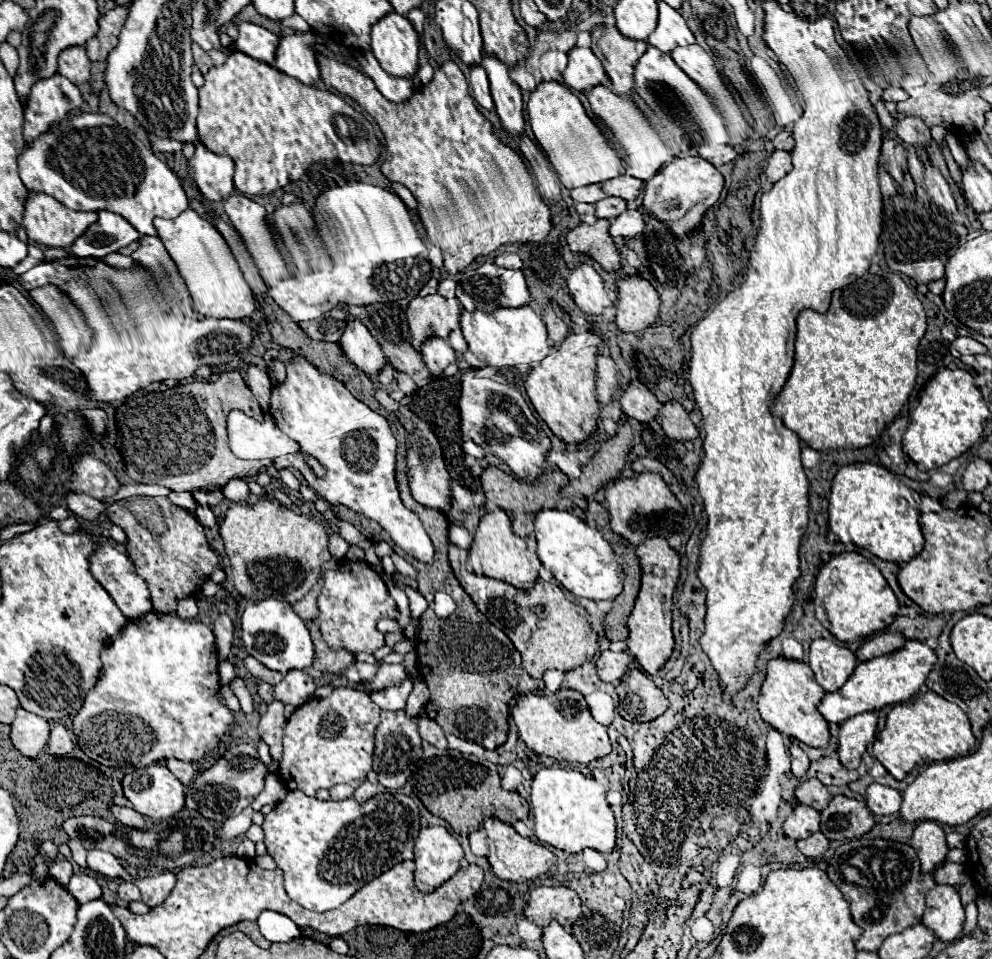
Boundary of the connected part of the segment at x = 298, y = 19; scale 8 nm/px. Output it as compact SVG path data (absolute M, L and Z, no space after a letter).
M292 14L282 24L288 26L288 28L292 28L292 30L298 30L298 32L312 32L312 28L306 24L306 20L302 20L302 16L298 16L298 14Z

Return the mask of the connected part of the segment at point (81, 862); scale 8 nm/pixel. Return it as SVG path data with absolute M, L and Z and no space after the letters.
M70 840L68 842L68 846L72 848L72 859L78 866L82 866L82 868L86 868L86 848L80 844L80 842L76 842L76 840Z

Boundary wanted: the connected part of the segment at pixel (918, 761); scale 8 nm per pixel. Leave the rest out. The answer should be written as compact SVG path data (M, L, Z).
M926 692L892 708L886 718L886 728L878 732L874 742L874 756L896 780L904 780L914 768L924 768L930 762L968 756L974 746L976 738L970 730L970 720L964 710L936 692Z

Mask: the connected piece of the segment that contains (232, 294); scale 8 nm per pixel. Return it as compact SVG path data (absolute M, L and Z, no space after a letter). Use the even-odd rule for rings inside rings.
M194 210L182 212L178 218L164 220L154 218L158 238L166 246L168 254L176 262L180 276L186 280L186 286L192 294L194 308L198 314L208 318L250 318L256 310L256 298L242 272L236 258L232 256L226 240L216 230L214 224L198 216Z

